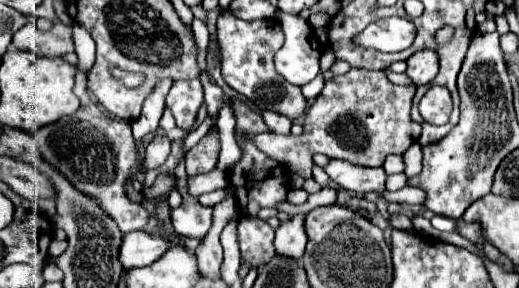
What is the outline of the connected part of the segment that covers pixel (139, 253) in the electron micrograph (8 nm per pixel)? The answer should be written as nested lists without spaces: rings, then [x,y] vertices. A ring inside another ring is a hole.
[[[144,230],[130,232],[124,236],[124,242],[120,246],[120,262],[124,268],[150,266],[152,262],[160,260],[170,246],[170,240],[164,236],[148,234]]]

